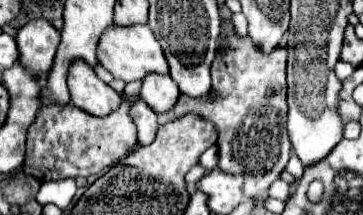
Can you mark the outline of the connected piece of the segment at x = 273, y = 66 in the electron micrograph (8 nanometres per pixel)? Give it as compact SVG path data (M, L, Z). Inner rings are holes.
M226 23L222 27L222 35L228 43L226 55L216 57L212 65L212 89L218 91L216 99L210 99L208 95L202 97L202 101L190 101L190 97L180 97L178 105L170 113L158 115L158 123L170 123L174 119L184 117L186 113L194 113L206 121L212 121L218 129L218 153L222 153L222 171L232 173L232 175L242 175L244 177L244 195L246 197L256 197L256 195L266 195L268 187L280 177L284 171L288 159L290 159L290 147L288 145L288 131L286 131L286 47L276 47L272 53L264 53L254 45L250 37L238 39L232 31L232 23ZM250 157L250 173L246 173L246 163Z

